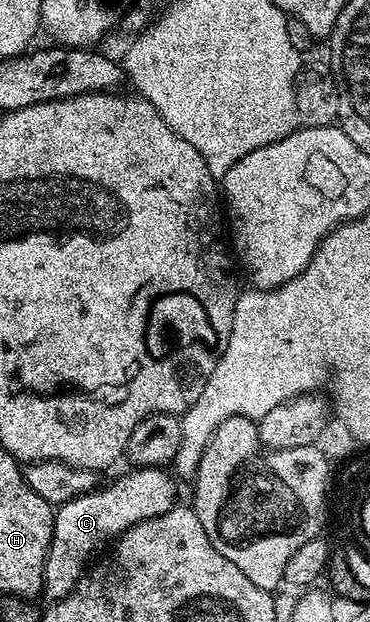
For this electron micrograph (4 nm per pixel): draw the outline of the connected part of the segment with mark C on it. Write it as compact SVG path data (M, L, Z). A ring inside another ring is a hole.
M134 468L129 471L111 484L103 483L88 494L80 494L57 505L52 542L46 559L46 580L42 583L42 592L47 596L47 601L53 602L67 596L78 585L91 561L122 533L141 520L156 518L175 507L174 495L179 485L166 468Z

